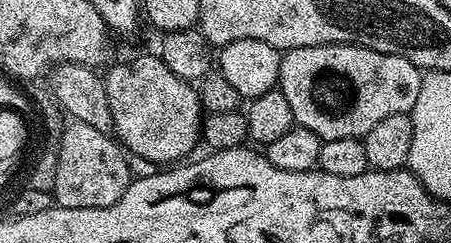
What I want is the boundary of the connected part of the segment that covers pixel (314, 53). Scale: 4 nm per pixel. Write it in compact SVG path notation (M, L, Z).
M316 45L315 47L290 49L282 56L279 88L283 95L287 95L287 103L291 103L291 115L294 122L307 127L311 131L315 131L315 135L319 135L322 141L351 139L352 137L364 139L367 131L371 131L371 127L375 127L375 123L379 123L382 119L387 119L390 115L399 115L400 113L412 114L415 107L415 99L419 99L419 87L421 86L422 76L422 70L418 69L415 63L411 63L399 55L387 55L386 53L371 51L367 47L359 47L358 45Z

